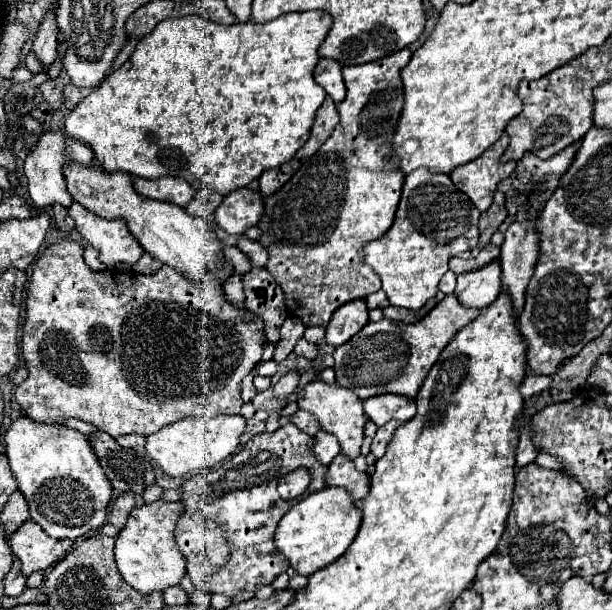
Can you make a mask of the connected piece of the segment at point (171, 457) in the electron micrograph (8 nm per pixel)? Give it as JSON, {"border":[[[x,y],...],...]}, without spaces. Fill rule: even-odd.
{"border":[[[215,416],[215,418],[185,418],[163,430],[147,436],[145,450],[149,456],[163,468],[167,476],[187,476],[191,472],[211,470],[227,456],[235,454],[241,436],[245,432],[245,418],[243,416]]]}

